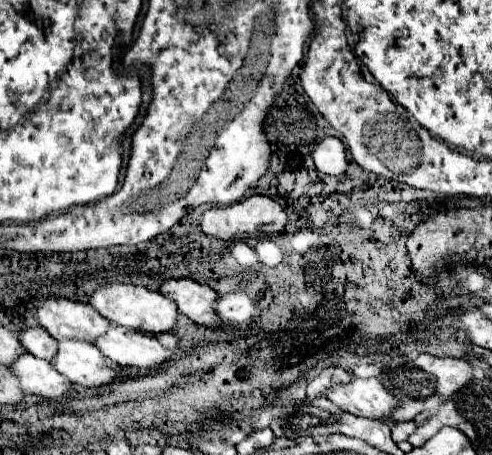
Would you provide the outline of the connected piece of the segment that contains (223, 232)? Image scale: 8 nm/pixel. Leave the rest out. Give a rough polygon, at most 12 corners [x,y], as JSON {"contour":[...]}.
{"contour":[[269,196],[209,208],[201,230],[221,240],[281,232],[285,210]]}

